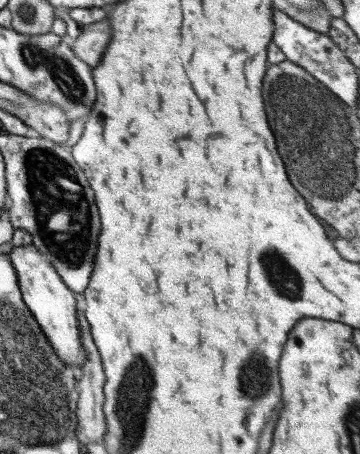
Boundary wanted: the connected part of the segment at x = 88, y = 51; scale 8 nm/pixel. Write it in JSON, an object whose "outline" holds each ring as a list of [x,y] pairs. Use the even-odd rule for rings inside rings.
{"outline":[[[104,18],[101,21],[83,25],[76,40],[69,40],[74,54],[91,69],[98,66],[108,40],[110,40],[111,24]]]}

